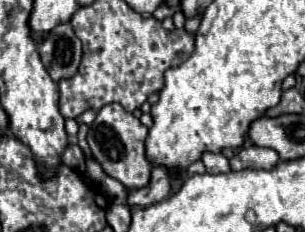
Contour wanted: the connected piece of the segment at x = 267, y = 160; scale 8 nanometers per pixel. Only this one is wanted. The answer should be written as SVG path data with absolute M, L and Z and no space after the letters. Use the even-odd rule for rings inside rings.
M251 146L251 148L241 148L241 152L229 160L229 166L231 170L245 170L245 168L271 170L277 162L279 162L279 156L271 148Z

